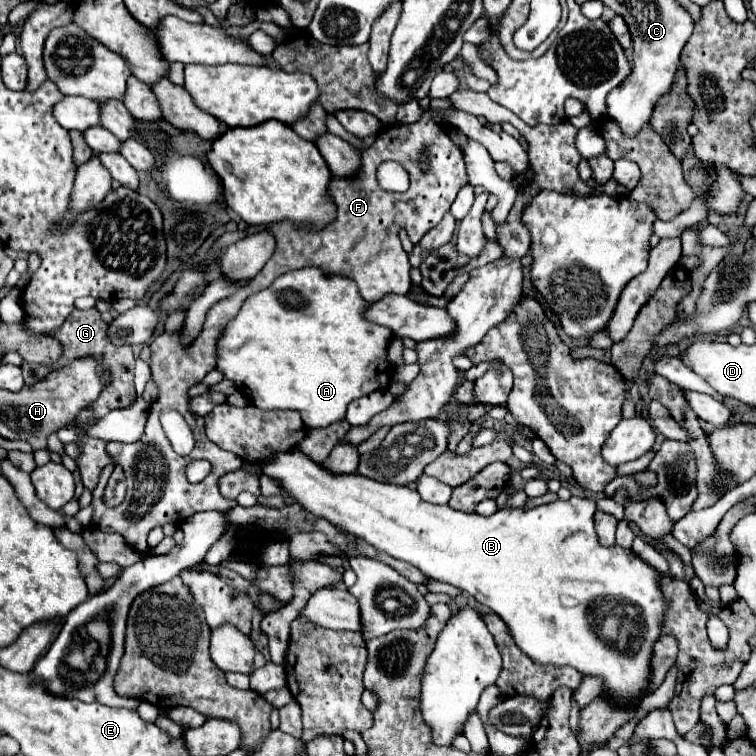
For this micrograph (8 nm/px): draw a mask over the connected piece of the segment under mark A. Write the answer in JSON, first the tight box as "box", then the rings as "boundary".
{"box":[217,268,393,428],"boundary":[[[301,268],[301,270],[293,270],[287,272],[283,276],[279,276],[267,290],[261,290],[257,294],[253,294],[251,298],[247,298],[239,310],[239,314],[227,324],[227,328],[223,330],[223,336],[219,338],[219,362],[217,362],[217,370],[221,370],[225,374],[225,378],[233,380],[237,384],[237,390],[249,398],[249,402],[253,406],[257,406],[259,410],[297,410],[305,422],[307,428],[323,428],[329,426],[333,422],[339,422],[345,418],[345,410],[349,406],[349,402],[367,396],[371,392],[377,390],[385,390],[391,382],[391,374],[393,374],[393,366],[387,360],[387,348],[389,342],[393,338],[393,332],[385,326],[373,324],[369,320],[365,320],[363,312],[367,310],[367,302],[361,298],[357,284],[345,276],[337,276],[337,274],[325,274],[321,268]]]}

